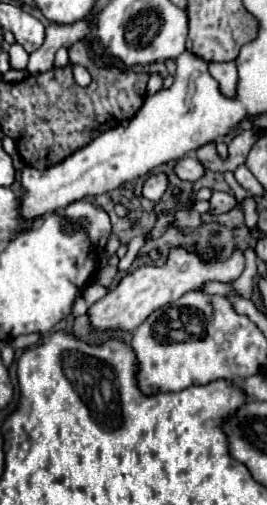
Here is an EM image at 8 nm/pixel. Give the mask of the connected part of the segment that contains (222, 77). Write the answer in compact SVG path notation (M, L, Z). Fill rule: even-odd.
M210 62L210 74L214 80L218 80L222 94L234 96L236 82L238 82L236 62Z

